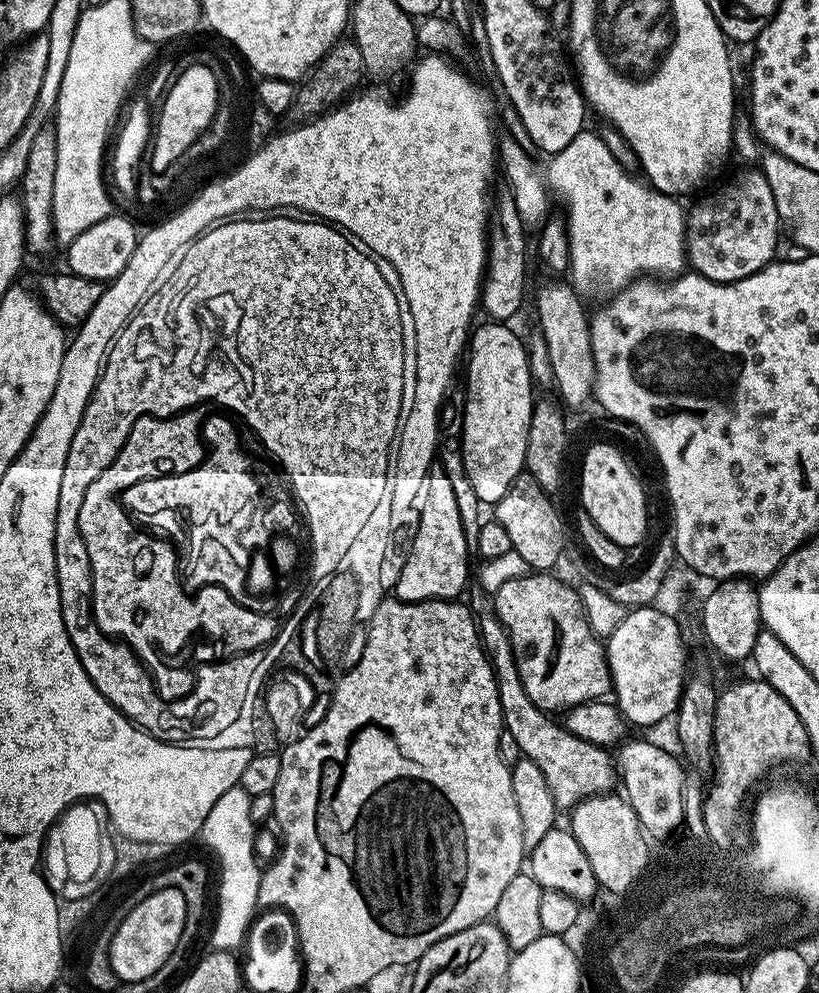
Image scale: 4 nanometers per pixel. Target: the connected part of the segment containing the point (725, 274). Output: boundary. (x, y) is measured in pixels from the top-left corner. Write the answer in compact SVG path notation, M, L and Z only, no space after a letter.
M759 167L748 168L687 209L684 226L687 267L695 275L723 284L758 274L758 270L777 259L780 228L782 221L769 183Z

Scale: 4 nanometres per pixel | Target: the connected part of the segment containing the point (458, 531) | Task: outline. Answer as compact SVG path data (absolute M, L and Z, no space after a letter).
M439 466L429 471L424 482L420 521L411 533L407 545L408 557L394 589L395 599L413 604L419 600L454 600L468 584L468 557L470 551L463 534L461 515L450 481Z

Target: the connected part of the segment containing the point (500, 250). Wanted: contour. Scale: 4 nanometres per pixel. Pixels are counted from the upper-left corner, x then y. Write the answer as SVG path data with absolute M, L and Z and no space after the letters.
M504 194L500 201L495 201L494 211L490 216L490 251L486 265L486 276L482 285L482 308L489 312L491 319L496 322L511 321L511 316L520 308L524 300L524 232L526 226L521 222L511 195Z

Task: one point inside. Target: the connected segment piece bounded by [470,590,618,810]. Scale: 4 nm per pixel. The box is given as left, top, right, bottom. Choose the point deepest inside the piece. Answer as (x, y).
(574, 769)

